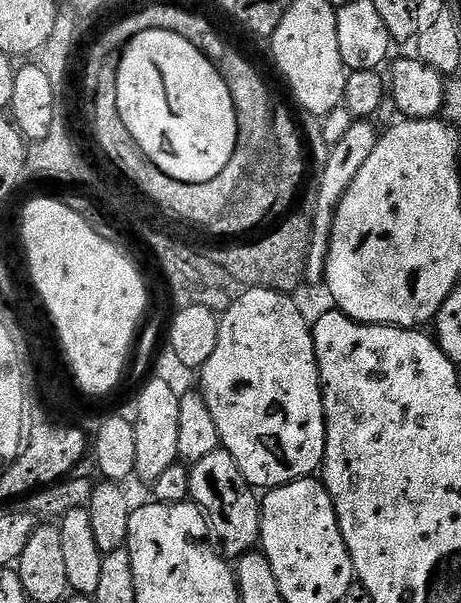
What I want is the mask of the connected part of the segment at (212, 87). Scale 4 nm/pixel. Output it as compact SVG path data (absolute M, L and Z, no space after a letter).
M146 31L138 35L136 39L131 40L123 48L117 62L119 64L117 109L121 109L121 121L125 121L125 129L129 129L133 141L137 141L137 145L143 150L145 157L149 157L149 161L153 161L153 165L157 165L157 169L161 169L161 173L169 173L169 177L177 181L206 185L206 183L213 182L227 166L229 166L228 168L232 166L233 149L237 145L237 133L239 132L237 129L237 113L233 105L233 97L229 93L225 81L220 77L218 69L208 61L207 56L202 55L192 43L185 41L185 37L177 37L177 33Z

